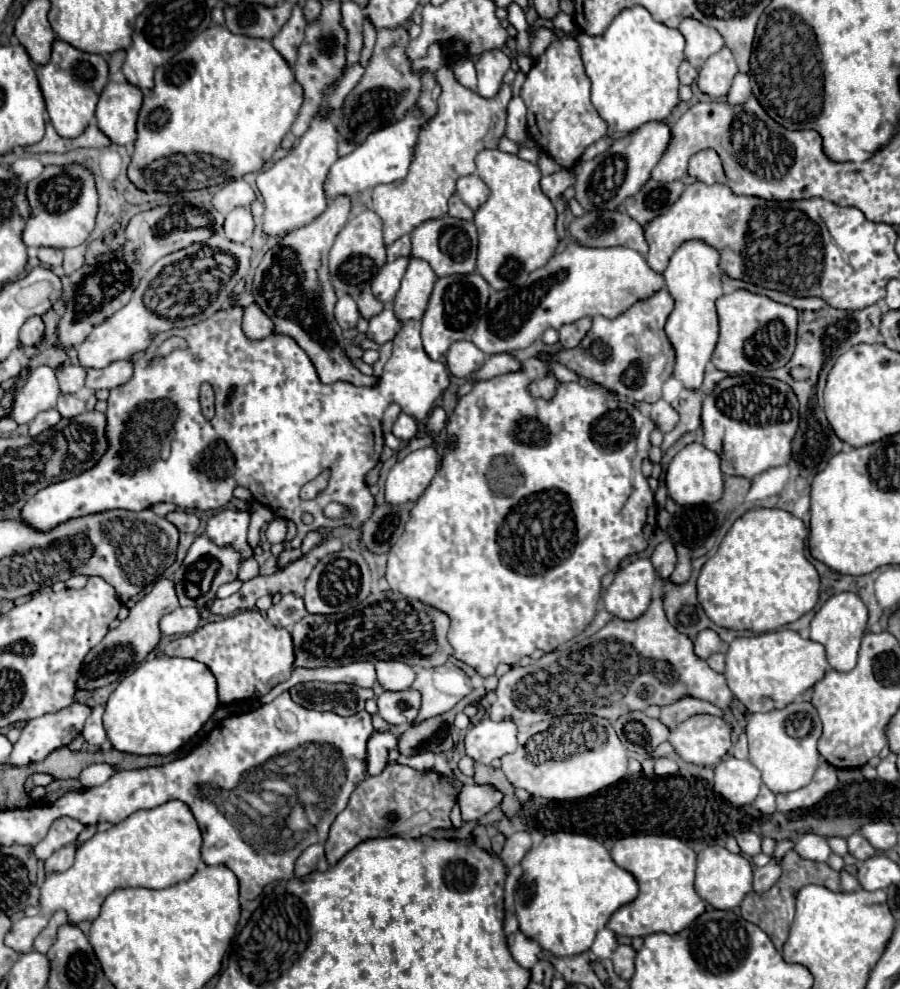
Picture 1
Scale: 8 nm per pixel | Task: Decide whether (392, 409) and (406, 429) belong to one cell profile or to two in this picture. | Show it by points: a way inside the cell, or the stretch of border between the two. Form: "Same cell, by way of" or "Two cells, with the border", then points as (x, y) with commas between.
Two cells, with the border (392, 432), (393, 424), (397, 421), (399, 414), (402, 412)

